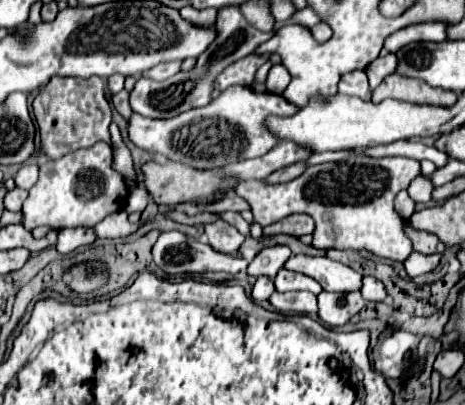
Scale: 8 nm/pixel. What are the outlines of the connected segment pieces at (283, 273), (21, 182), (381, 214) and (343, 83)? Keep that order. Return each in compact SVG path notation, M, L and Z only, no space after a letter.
M281 269L277 273L275 287L277 287L279 293L285 293L285 291L311 291L313 295L319 295L323 291L321 285L315 279L311 279L307 275L287 271L287 269Z
M25 163L19 173L15 175L15 183L21 187L21 189L31 189L39 179L39 167L33 165L33 163Z
M349 157L339 163L313 165L289 183L267 185L263 179L251 179L241 183L235 193L249 203L255 221L263 227L293 213L311 215L315 219L313 247L317 249L355 249L405 261L413 253L413 243L405 233L407 221L395 211L393 201L417 175L421 175L419 161L409 157Z
M357 69L351 75L343 75L339 81L339 91L345 95L357 95L361 99L371 99L371 89L363 69Z

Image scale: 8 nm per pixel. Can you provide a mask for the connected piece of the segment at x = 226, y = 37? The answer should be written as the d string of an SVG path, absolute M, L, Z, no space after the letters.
M225 7L217 13L217 39L207 47L205 53L199 55L197 65L191 71L181 71L167 81L153 81L147 77L141 77L131 91L131 109L143 117L153 117L153 119L165 119L165 117L175 117L183 111L189 111L193 107L205 107L213 101L211 93L215 89L215 79L223 73L223 69L241 57L253 53L261 43L273 37L275 31L263 33L255 29L249 21L245 21L243 13L239 7Z

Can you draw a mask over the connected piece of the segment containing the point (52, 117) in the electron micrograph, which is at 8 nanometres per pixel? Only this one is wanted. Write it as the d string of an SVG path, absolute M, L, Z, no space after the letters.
M53 77L35 97L33 115L41 133L41 143L51 159L59 159L81 147L91 147L97 141L107 141L112 147L109 133L111 105L105 99L105 81L101 77Z

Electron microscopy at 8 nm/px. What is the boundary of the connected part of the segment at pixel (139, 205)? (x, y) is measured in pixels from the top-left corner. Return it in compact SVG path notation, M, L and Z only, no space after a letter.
M138 184L136 188L129 193L126 198L124 210L128 214L133 212L143 212L149 202L149 197L146 189Z

